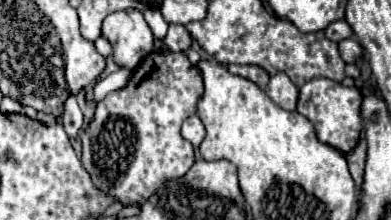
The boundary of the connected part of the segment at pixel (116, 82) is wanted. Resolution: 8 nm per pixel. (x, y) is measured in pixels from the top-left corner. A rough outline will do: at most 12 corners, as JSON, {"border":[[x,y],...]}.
{"border":[[118,69],[102,79],[86,101],[102,101],[110,91],[124,89],[132,77],[130,69]]}

